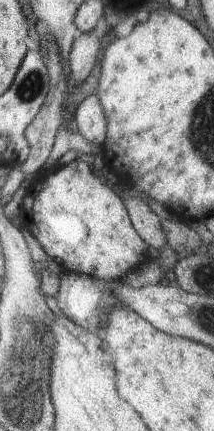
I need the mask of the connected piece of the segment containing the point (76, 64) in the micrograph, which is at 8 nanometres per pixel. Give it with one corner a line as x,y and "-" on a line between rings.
96,30
78,33
69,53
69,81
71,85
81,83
94,69
100,51
100,38

